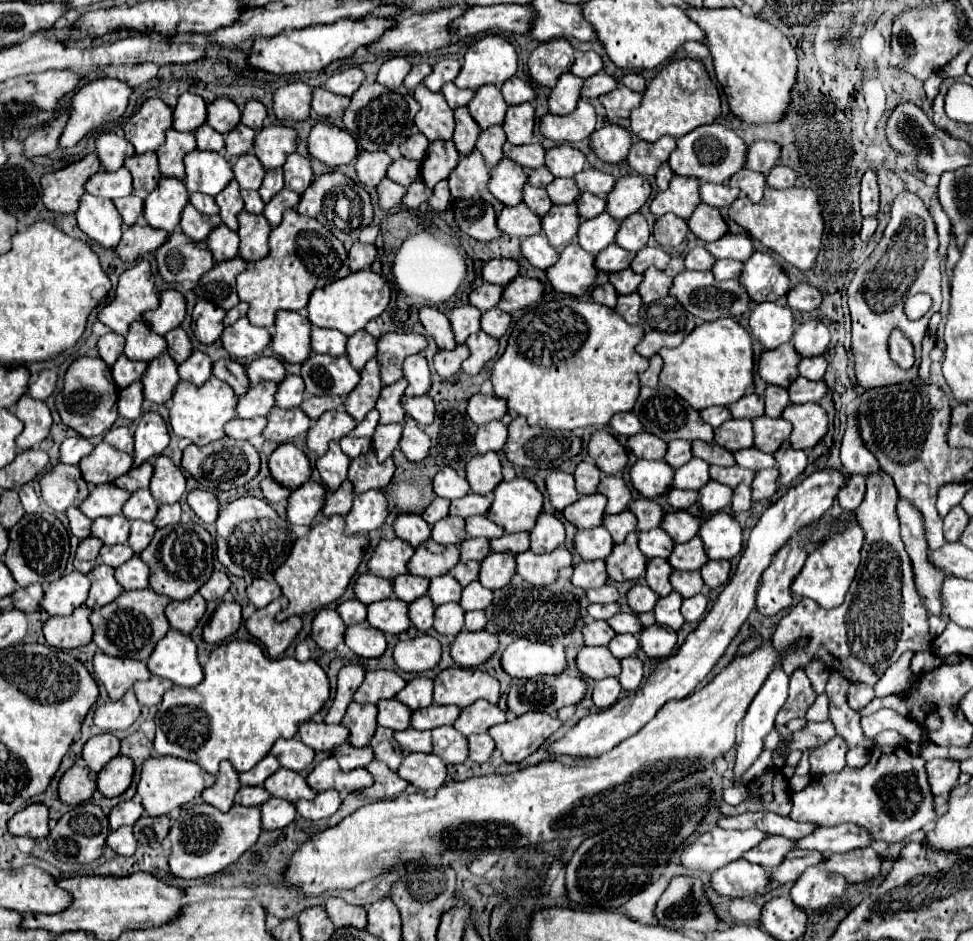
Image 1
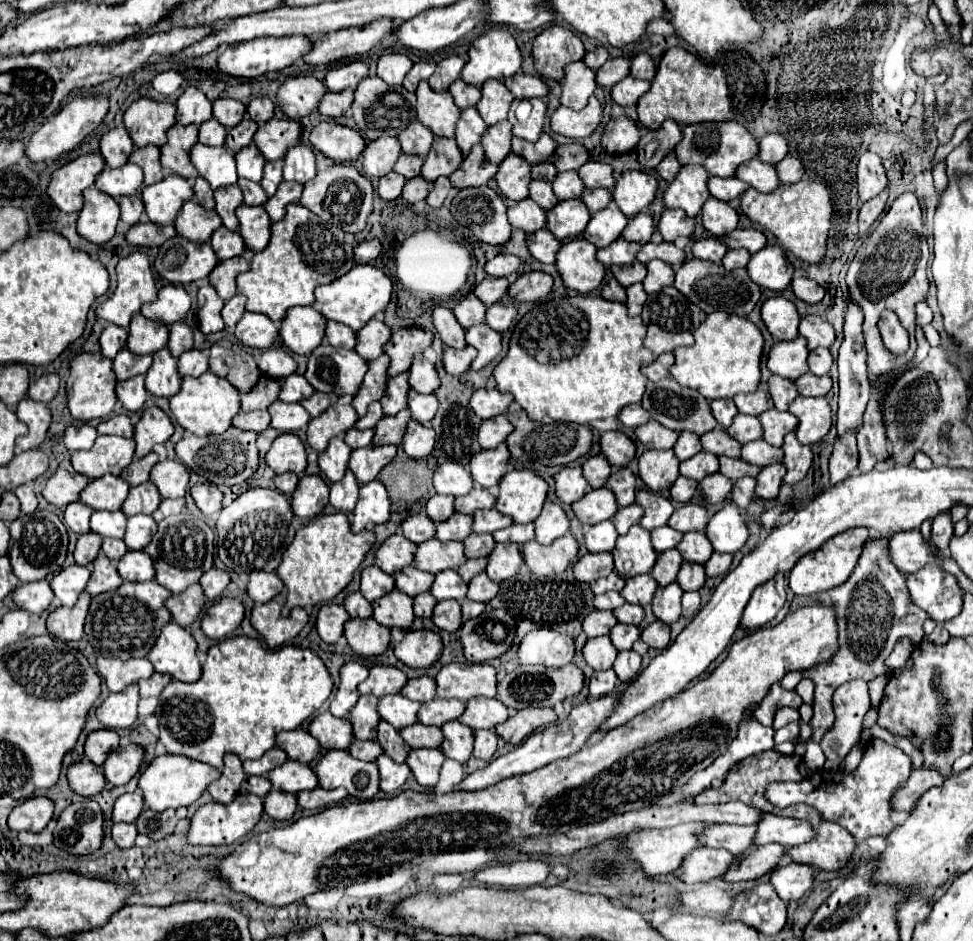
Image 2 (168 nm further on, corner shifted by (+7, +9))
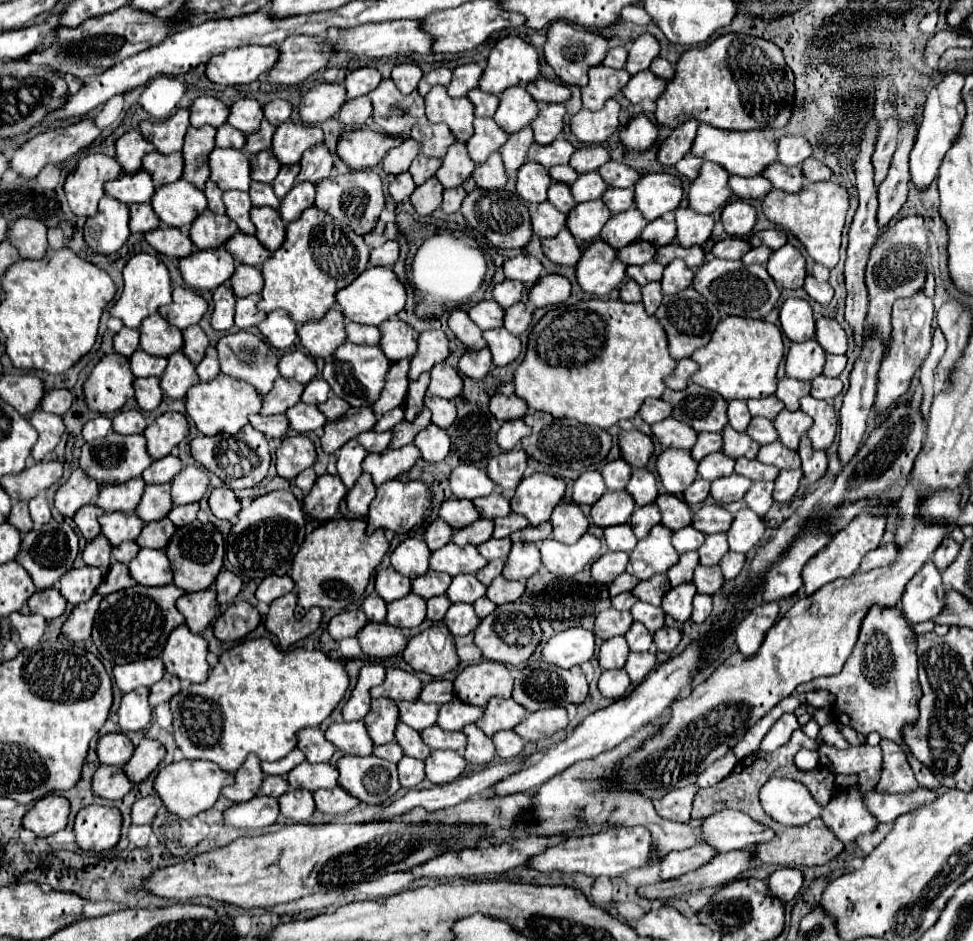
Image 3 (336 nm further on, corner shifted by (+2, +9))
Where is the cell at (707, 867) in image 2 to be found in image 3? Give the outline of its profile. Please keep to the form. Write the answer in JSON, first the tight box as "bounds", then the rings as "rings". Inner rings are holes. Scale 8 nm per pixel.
{"bounds":[660,843,716,879],"rings":[[[702,843],[682,851],[670,851],[666,857],[660,859],[660,879],[674,879],[678,875],[684,875],[686,871],[692,871],[694,867],[708,863],[714,855],[716,851]]]}

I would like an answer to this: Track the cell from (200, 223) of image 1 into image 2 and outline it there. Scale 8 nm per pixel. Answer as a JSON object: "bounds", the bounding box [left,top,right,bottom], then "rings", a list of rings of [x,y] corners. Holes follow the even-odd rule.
{"bounds":[175,201,221,243],"rings":[[[189,201],[181,207],[181,213],[175,219],[175,231],[197,243],[209,241],[211,233],[221,227],[221,217],[217,215],[215,209],[205,209],[197,201]]]}

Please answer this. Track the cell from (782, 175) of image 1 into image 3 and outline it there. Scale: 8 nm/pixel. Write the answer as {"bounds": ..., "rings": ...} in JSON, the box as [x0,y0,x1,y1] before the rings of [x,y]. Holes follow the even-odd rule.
{"bounds":[802,157,832,181],"rings":[[[814,157],[806,159],[806,163],[802,165],[802,173],[806,175],[808,181],[828,181],[828,179],[832,179],[832,171]]]}

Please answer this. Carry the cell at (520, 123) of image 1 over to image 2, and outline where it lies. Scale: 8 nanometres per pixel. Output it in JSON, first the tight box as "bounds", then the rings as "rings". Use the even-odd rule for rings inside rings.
{"bounds":[507,99,547,141],"rings":[[[529,99],[529,103],[531,103],[533,109],[531,109],[531,115],[529,115],[527,121],[523,121],[523,123],[517,121],[517,117],[515,117],[515,105],[511,105],[507,121],[509,121],[511,127],[513,127],[513,135],[515,135],[515,137],[521,137],[521,139],[525,139],[525,141],[535,141],[535,139],[541,135],[541,131],[543,131],[547,105],[543,103],[543,99]]]}

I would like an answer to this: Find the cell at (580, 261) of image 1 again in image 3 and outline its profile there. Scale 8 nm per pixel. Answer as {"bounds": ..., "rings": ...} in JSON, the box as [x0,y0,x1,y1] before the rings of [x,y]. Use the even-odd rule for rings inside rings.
{"bounds":[578,241,626,297],"rings":[[[594,241],[578,261],[578,283],[586,293],[604,297],[626,277],[626,265],[606,241]]]}

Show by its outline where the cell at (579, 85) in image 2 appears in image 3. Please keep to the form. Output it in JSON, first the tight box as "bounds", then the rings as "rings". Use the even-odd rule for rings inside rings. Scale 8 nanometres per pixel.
{"bounds":[582,65,630,111],"rings":[[[606,65],[592,67],[588,77],[590,77],[590,83],[582,89],[582,101],[584,101],[584,107],[590,111],[602,109],[604,103],[630,81],[628,71],[610,69]]]}

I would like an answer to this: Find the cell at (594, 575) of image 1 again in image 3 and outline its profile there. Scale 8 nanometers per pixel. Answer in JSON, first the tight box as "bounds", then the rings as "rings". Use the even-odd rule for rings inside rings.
{"bounds":[592,553,628,583],"rings":[[[604,553],[600,559],[596,559],[592,563],[592,575],[594,579],[598,579],[600,583],[612,583],[618,575],[622,575],[626,571],[628,565],[628,553]]]}

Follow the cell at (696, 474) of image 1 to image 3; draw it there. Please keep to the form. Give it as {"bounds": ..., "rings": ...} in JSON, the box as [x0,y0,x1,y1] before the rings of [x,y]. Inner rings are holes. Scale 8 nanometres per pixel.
{"bounds":[698,451,736,481],"rings":[[[724,451],[712,453],[698,463],[698,475],[706,481],[714,481],[718,477],[728,477],[734,473],[734,463],[736,461],[732,457],[728,457]]]}

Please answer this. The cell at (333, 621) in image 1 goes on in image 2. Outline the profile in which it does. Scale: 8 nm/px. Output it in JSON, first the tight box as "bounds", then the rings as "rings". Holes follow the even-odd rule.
{"bounds":[315,603,349,643],"rings":[[[327,603],[319,609],[315,629],[319,637],[325,643],[337,643],[337,639],[343,635],[343,623],[349,619],[349,613],[345,611],[343,605]]]}

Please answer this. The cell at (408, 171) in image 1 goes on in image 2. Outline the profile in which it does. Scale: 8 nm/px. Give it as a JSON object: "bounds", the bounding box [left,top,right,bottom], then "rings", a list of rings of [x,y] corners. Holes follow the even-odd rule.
{"bounds":[393,155,423,179],"rings":[[[399,155],[393,171],[401,173],[405,179],[413,179],[419,175],[421,171],[421,165],[423,165],[423,157],[417,157],[417,155]]]}

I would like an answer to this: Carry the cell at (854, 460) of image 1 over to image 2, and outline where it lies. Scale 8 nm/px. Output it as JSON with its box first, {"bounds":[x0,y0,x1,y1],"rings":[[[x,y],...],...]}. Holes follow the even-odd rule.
{"bounds":[837,303,869,435],"rings":[[[849,303],[847,313],[845,313],[845,337],[839,349],[839,411],[837,411],[837,435],[845,435],[847,431],[859,431],[861,423],[863,423],[863,411],[865,405],[869,401],[869,375],[867,375],[867,353],[865,353],[865,343],[863,343],[863,333],[861,333],[861,325],[863,325],[863,315],[861,309],[853,303]]]}

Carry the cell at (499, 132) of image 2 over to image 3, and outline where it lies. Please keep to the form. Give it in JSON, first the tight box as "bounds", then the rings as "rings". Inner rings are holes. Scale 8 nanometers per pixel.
{"bounds":[500,127,534,171],"rings":[[[524,127],[522,131],[510,135],[510,139],[506,141],[506,147],[502,147],[500,151],[504,167],[508,171],[518,171],[526,163],[526,155],[532,143],[534,143],[534,135],[530,127]]]}

